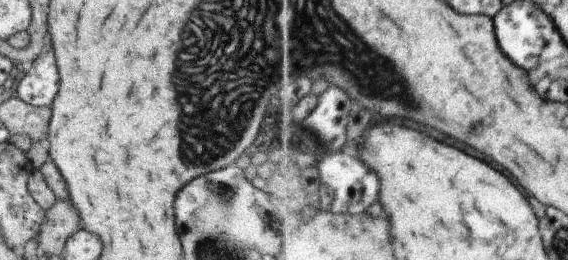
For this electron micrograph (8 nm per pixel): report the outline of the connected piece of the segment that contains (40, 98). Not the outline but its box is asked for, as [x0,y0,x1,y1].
[17,48,58,106]

